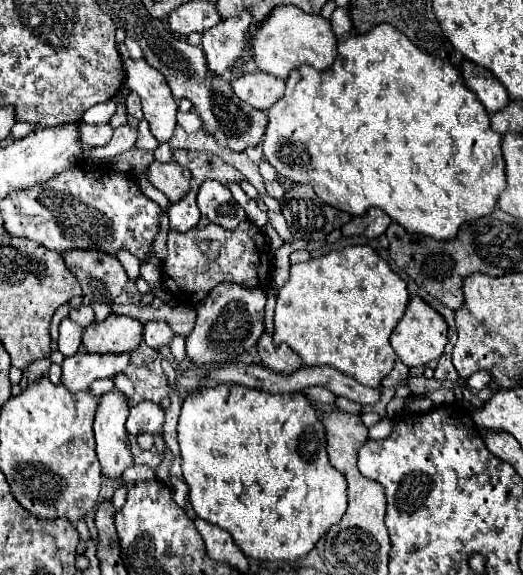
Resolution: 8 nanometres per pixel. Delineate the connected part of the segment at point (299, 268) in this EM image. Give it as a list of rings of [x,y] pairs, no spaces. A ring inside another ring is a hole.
[[[347,246],[329,252],[321,258],[311,258],[303,264],[291,266],[291,276],[277,294],[275,308],[275,346],[287,344],[297,352],[305,366],[331,366],[357,382],[379,388],[381,380],[391,372],[397,356],[389,344],[389,336],[409,302],[407,284],[389,268],[389,264],[369,246]]]

